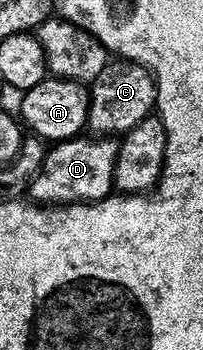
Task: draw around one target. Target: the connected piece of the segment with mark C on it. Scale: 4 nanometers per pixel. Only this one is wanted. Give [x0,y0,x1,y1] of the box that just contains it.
[86,58,158,138]

